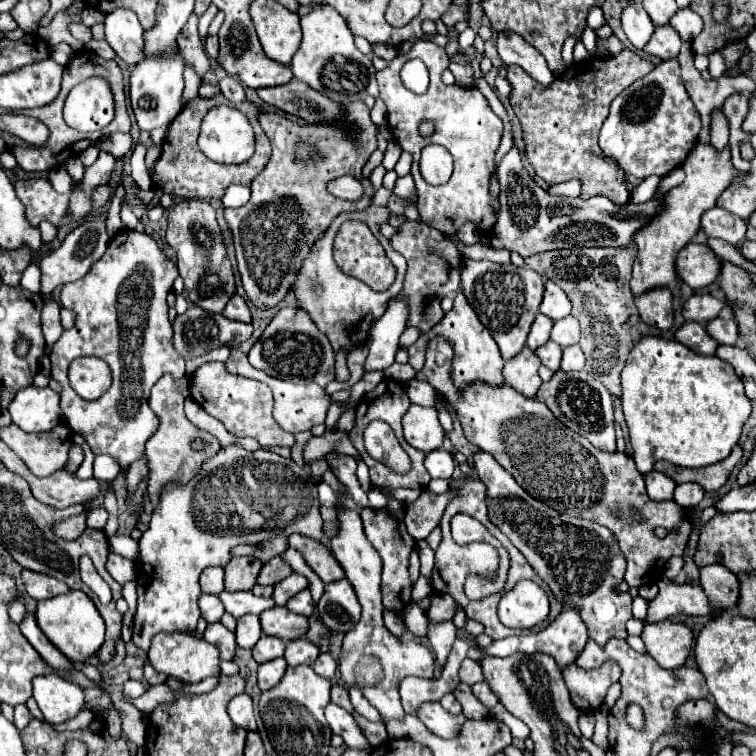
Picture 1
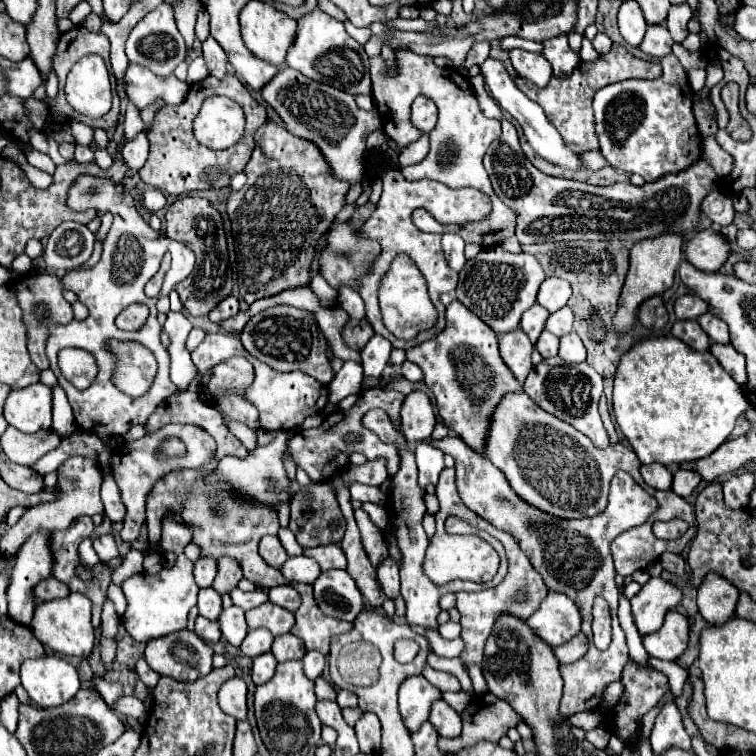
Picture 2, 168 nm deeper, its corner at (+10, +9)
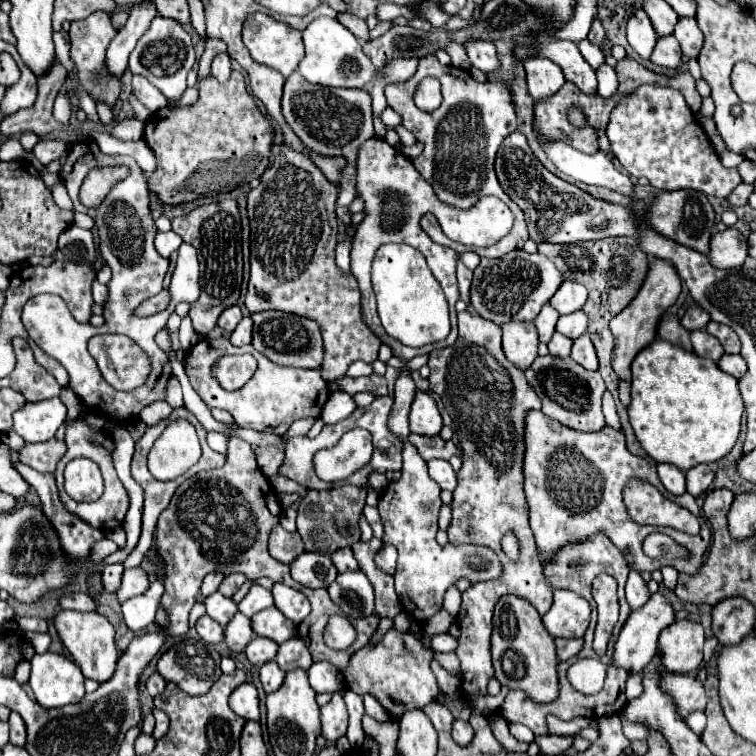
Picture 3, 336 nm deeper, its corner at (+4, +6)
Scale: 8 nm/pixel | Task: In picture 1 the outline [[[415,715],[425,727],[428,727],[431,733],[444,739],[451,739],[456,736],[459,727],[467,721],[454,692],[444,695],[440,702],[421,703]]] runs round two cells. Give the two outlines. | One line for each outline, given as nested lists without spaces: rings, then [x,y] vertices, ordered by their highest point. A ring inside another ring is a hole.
[[[450,692],[444,695],[443,699],[440,700],[440,705],[442,705],[447,713],[450,713],[454,716],[463,713],[462,706],[460,705],[460,702],[458,702],[458,700],[456,699],[454,692]]]
[[[439,701],[421,703],[415,715],[425,727],[428,727],[431,733],[444,739],[456,736],[459,727],[467,721],[467,717],[463,713],[455,716],[447,713]]]

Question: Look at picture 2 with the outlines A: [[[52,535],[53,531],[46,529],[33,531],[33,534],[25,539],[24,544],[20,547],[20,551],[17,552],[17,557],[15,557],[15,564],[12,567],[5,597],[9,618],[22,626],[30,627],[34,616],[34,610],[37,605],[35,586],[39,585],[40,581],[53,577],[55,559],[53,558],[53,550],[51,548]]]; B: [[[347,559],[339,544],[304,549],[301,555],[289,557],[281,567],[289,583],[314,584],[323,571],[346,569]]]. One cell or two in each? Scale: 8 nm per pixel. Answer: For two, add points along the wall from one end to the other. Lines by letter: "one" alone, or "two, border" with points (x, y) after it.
A: one
B: two, border (303, 553), (312, 557), (323, 570)

